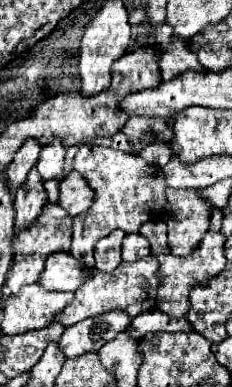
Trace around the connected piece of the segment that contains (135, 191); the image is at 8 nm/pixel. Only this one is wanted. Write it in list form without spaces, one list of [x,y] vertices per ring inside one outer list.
[[[81,144],[79,152],[73,158],[73,168],[89,182],[89,186],[97,194],[97,200],[87,212],[73,218],[71,254],[83,264],[95,266],[93,248],[97,240],[105,238],[115,228],[127,234],[137,232],[143,222],[157,218],[157,214],[165,208],[167,186],[159,166],[149,164],[135,154],[127,154],[99,144]]]

